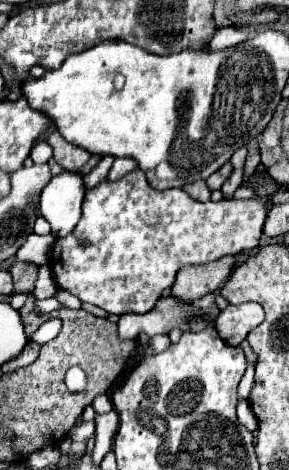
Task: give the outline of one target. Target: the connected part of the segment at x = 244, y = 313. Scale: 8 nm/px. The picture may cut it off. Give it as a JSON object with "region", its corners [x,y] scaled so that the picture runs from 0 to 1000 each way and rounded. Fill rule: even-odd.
{"region":[[[830,645],[830,649],[789,649],[775,662],[761,662],[761,674],[747,679],[747,704],[789,734],[830,734],[837,721],[851,721],[858,704],[872,704],[886,691],[913,683],[913,657],[893,645]]]}

